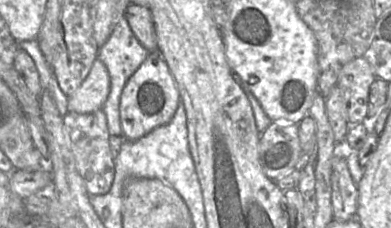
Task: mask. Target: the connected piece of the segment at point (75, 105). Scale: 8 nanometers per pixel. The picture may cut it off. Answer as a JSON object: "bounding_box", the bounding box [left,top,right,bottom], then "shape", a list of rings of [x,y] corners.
{"bounding_box":[67,59,110,114],"shape":[[[96,59],[81,85],[68,96],[67,110],[89,114],[101,110],[110,92],[110,78],[105,65]]]}

